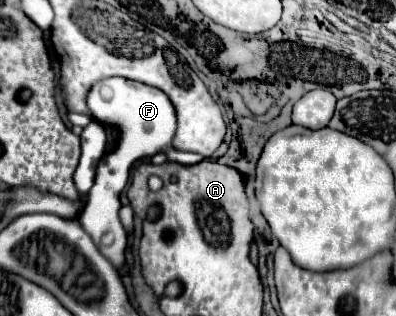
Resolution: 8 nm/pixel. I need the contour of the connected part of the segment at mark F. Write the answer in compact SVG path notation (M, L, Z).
M109 77L103 79L101 83L91 85L85 101L89 113L93 113L97 121L119 127L121 135L117 149L113 153L107 153L99 161L95 185L87 195L87 203L79 215L79 223L85 229L85 233L89 233L97 249L119 269L125 263L125 247L127 247L127 233L119 221L119 209L121 209L119 193L127 185L127 175L133 163L145 157L153 157L157 153L163 153L167 155L169 161L181 165L195 165L205 157L197 153L185 153L173 147L173 137L177 127L175 107L171 105L171 99L167 99L167 95L155 87L137 81L127 81L123 77Z

